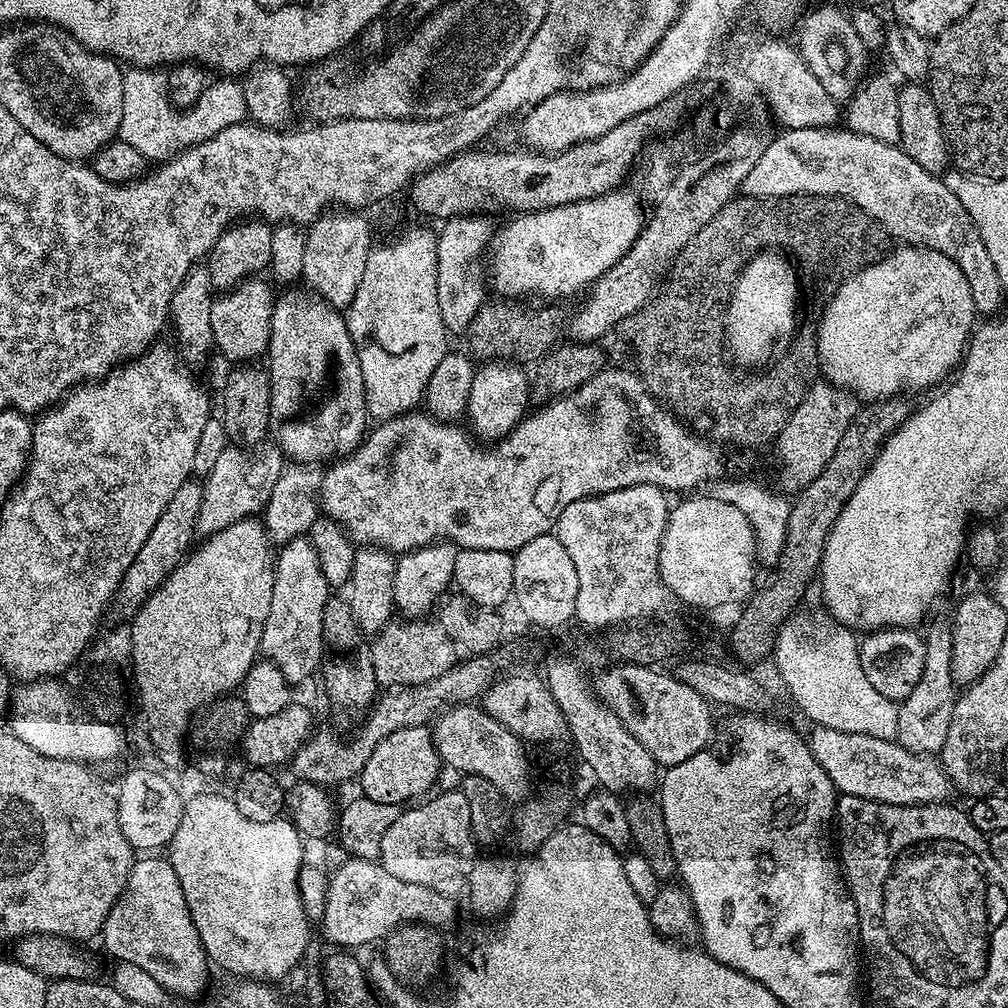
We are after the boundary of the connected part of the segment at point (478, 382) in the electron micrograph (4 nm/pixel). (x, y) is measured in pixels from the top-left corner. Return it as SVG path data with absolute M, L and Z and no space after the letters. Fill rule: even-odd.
M504 358L481 363L470 386L470 398L466 409L471 431L481 441L495 442L512 431L524 419L530 408L530 376L526 371ZM529 404L529 405L528 405Z

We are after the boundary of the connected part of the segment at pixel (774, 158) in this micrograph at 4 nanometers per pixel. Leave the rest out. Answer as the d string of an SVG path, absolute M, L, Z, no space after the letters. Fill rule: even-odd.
M844 126L827 128L790 128L781 131L781 136L768 140L764 145L761 157L743 178L739 191L743 195L774 195L785 197L808 193L812 196L841 196L845 200L859 200L860 204L869 208L884 220L884 223L896 232L904 232L906 240L911 244L919 244L934 248L954 258L958 266L966 274L966 282L970 282L970 290L974 294L974 306L977 313L988 314L1006 292L1002 278L998 278L998 270L994 261L986 251L986 242L982 242L982 234L978 234L978 226L974 226L974 218L966 214L966 206L958 202L958 198L939 175L935 176L923 163L908 157L904 149L895 143L887 144L887 139L877 138L872 134L854 132Z

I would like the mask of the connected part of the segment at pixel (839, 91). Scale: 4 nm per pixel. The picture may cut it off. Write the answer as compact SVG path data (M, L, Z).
M820 4L813 12L805 11L799 19L796 46L804 62L818 81L837 102L846 102L855 92L861 79L860 64L870 56L870 50L858 38L851 17L832 4Z

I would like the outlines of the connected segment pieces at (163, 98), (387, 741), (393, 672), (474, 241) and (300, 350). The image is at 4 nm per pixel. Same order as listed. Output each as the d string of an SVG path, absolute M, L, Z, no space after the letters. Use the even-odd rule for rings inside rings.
M152 66L129 67L124 73L124 85L122 86L122 122L118 133L119 139L126 140L132 146L138 147L147 157L164 158L169 154L182 152L186 148L192 148L196 144L214 138L214 134L226 130L226 126L241 123L248 116L242 83L236 78L220 79L224 80L213 79L202 96L190 107L177 108L167 97L168 81L163 71Z
M423 723L400 727L388 733L374 748L360 775L360 783L369 795L395 799L396 796L416 796L426 791L439 779L442 761L436 754L431 729Z
M392 618L373 635L369 648L377 683L418 685L435 681L439 672L451 668L459 661L459 645L452 635L432 618L406 618L404 622Z
M463 214L443 221L436 238L436 257L438 258L438 308L442 314L442 322L449 333L467 333L470 322L474 322L474 314L484 304L486 293L486 270L478 258L485 255L494 235L494 224L484 214Z
M288 286L281 292L284 293L281 296L279 293L272 305L272 326L270 328L270 342L268 343L268 351L266 353L266 361L268 360L266 368L270 382L272 383L272 397L270 398L270 422L272 426L270 436L275 443L280 445L280 450L284 453L285 457L315 458L317 461L324 462L329 458L336 458L341 454L354 451L366 435L366 429L369 427L368 420L370 421L370 413L368 411L368 399L364 393L362 366L358 362L356 343L350 338L347 319L342 315L339 307L333 306L324 297L304 286Z

